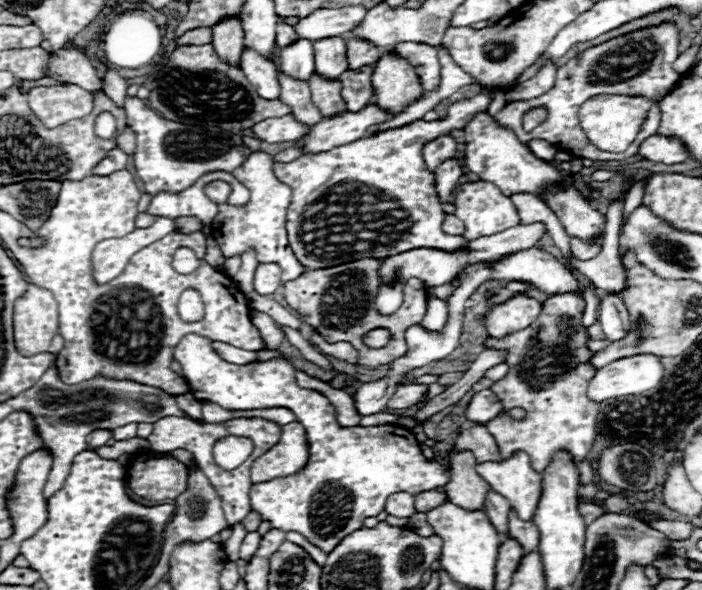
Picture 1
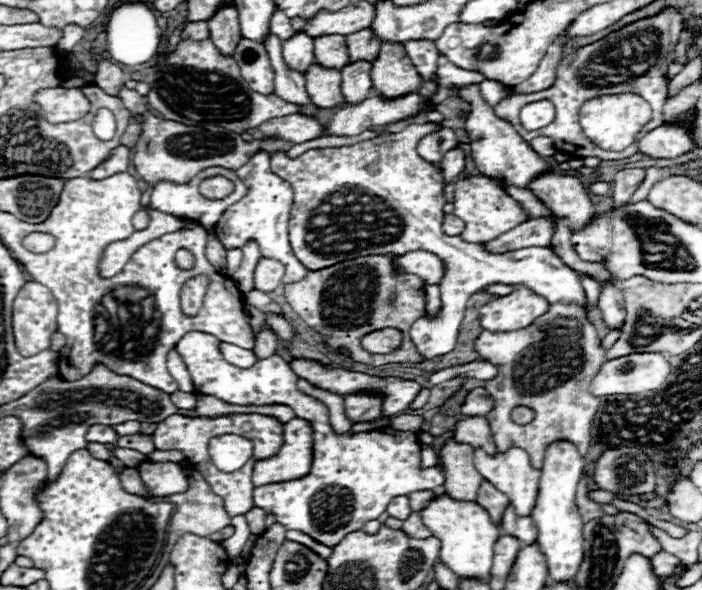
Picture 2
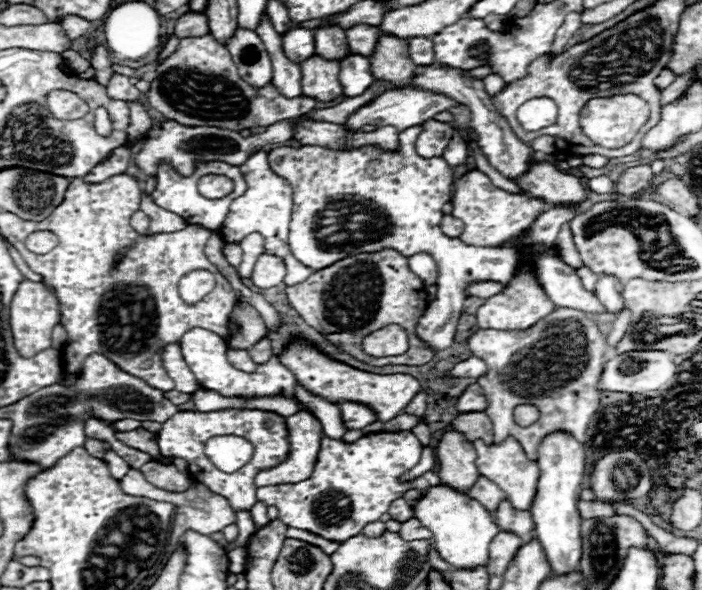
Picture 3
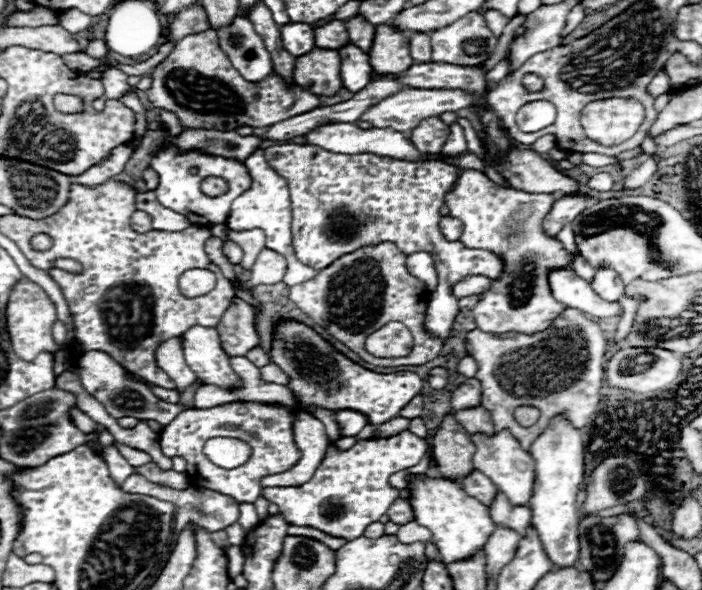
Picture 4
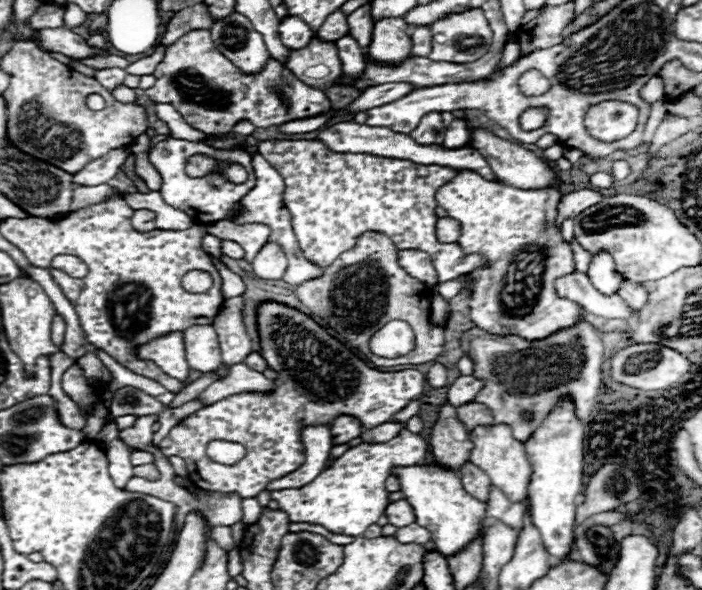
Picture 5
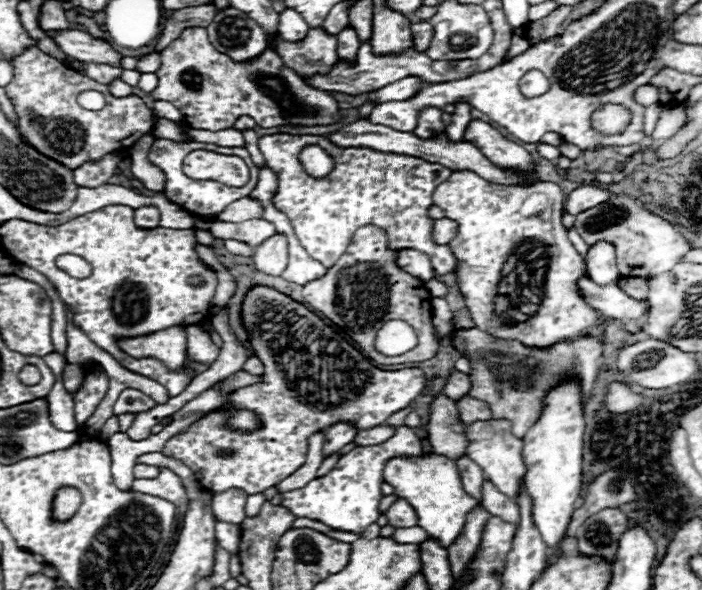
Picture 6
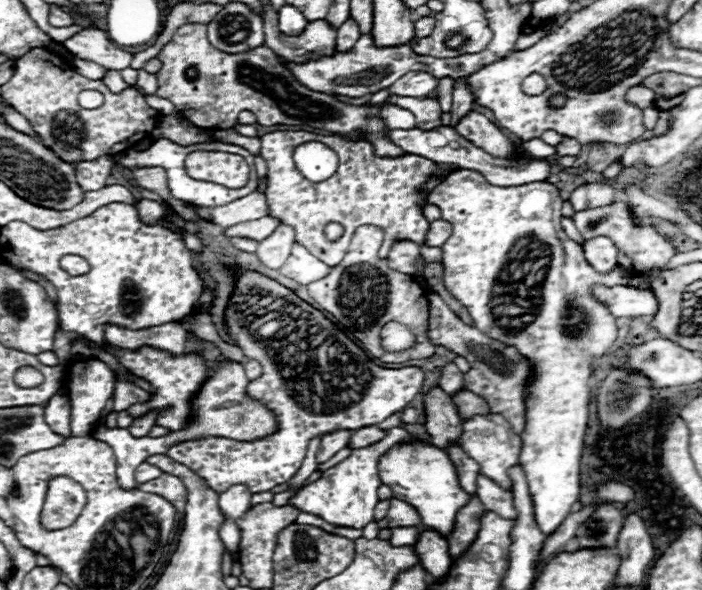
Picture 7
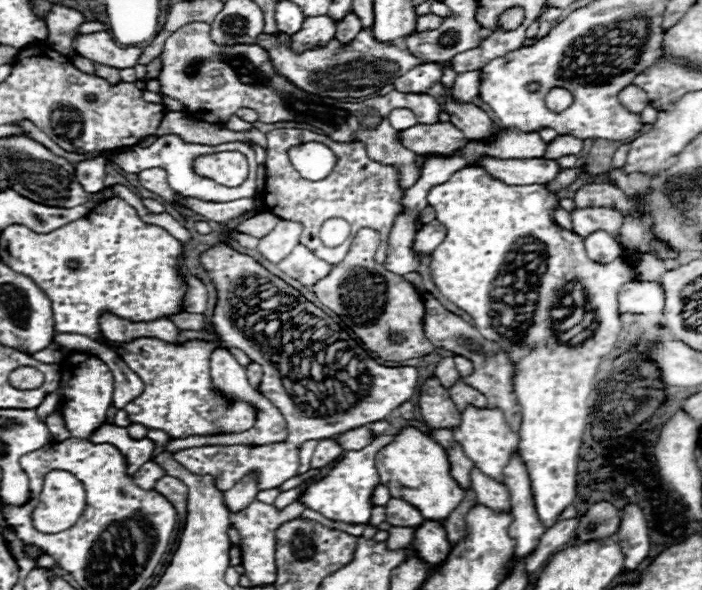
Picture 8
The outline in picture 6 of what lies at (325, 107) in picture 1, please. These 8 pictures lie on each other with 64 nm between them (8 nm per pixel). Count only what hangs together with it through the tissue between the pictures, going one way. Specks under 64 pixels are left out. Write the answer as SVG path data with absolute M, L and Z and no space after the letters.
M310 28L306 40L298 44L284 42L278 38L278 54L286 66L296 70L302 78L310 78L314 74L326 74L330 66L338 60L336 54L336 36L324 32L324 28Z

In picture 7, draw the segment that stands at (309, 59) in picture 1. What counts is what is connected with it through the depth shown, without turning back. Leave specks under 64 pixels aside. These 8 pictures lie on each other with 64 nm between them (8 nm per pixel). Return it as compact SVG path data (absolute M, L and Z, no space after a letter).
M286 4L284 8L278 10L278 28L286 36L298 36L306 28L306 18L302 16L302 12L296 6Z

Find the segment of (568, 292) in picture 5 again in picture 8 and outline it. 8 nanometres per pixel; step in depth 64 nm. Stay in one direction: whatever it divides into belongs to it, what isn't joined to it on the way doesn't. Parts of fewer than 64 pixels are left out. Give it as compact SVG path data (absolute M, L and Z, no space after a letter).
M628 282L618 290L620 314L662 314L664 292L658 282Z

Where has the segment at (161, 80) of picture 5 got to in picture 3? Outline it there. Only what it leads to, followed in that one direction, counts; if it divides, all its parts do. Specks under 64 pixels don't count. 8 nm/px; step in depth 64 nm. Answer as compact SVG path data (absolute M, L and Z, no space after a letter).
M212 34L202 38L182 38L178 50L162 60L162 64L158 64L156 78L152 80L146 96L148 104L168 120L184 126L218 126L234 132L256 126L270 126L286 118L308 114L316 108L316 100L308 96L292 100L284 98L272 84L260 90L252 88L240 78L232 56L212 38Z

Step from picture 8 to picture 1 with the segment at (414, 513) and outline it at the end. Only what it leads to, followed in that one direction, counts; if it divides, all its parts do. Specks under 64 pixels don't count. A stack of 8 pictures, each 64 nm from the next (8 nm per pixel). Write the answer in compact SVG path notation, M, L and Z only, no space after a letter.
M392 494L386 500L386 508L384 510L388 514L392 514L392 516L398 516L398 518L412 516L416 512L414 510L414 496L410 496L410 494Z

